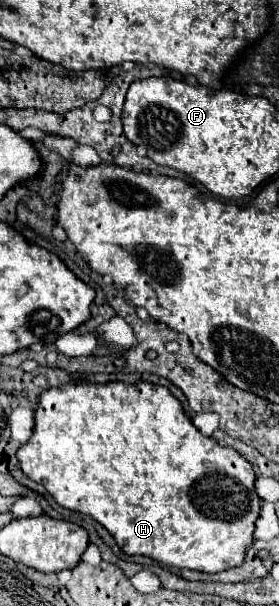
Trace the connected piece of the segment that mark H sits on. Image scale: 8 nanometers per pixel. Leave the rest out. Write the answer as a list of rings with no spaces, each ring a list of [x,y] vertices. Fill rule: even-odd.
[[[107,382],[107,384],[85,384],[85,386],[83,384],[63,384],[63,386],[57,386],[57,388],[47,388],[39,396],[39,404],[37,404],[37,410],[35,410],[33,434],[17,450],[17,460],[19,460],[19,468],[25,472],[25,476],[43,484],[45,490],[53,496],[53,500],[59,506],[63,506],[67,510],[87,514],[93,520],[97,520],[101,526],[105,526],[107,532],[115,538],[117,546],[125,554],[141,554],[141,556],[149,556],[157,562],[163,562],[167,566],[189,568],[189,570],[213,574],[213,572],[221,572],[221,570],[239,566],[245,558],[247,546],[253,542],[255,520],[259,516],[259,496],[253,490],[253,480],[255,480],[253,466],[239,452],[217,444],[209,436],[203,436],[193,426],[193,422],[185,416],[179,400],[165,386],[149,384],[149,382],[137,382],[137,384]]]

